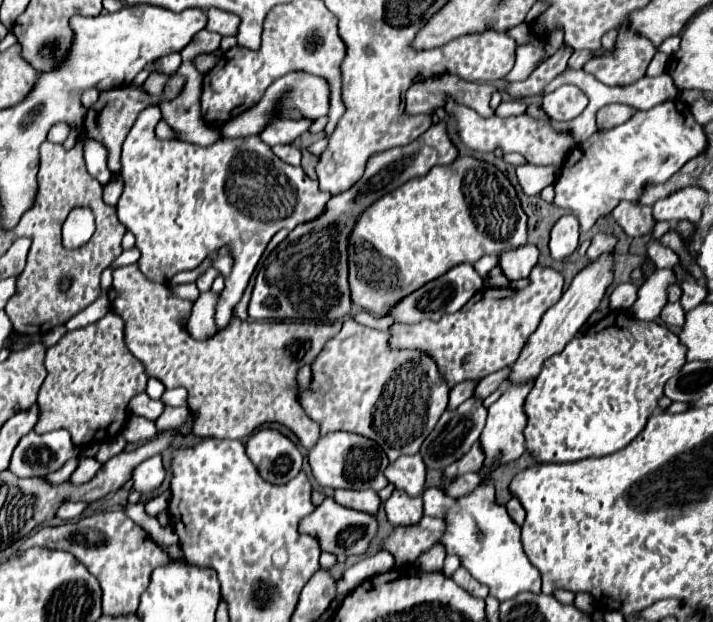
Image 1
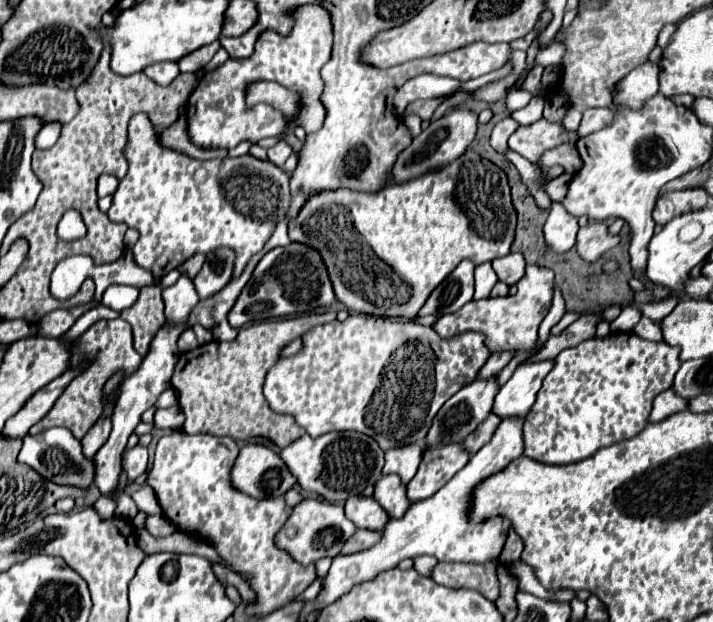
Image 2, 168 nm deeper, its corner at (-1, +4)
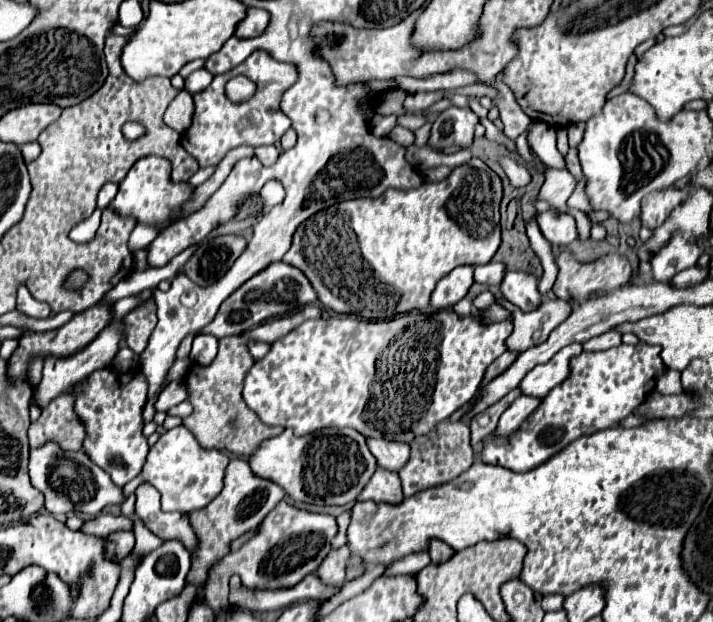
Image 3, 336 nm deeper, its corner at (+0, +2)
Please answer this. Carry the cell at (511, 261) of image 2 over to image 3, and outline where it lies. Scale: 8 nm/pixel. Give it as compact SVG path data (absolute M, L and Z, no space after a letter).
M486 263L474 269L474 281L480 285L500 285L502 279L504 279L502 263Z

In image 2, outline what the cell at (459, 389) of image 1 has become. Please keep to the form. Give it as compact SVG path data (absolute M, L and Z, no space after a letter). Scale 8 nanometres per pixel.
M493 353L489 361L479 369L477 379L493 379L513 359L513 355L515 353Z

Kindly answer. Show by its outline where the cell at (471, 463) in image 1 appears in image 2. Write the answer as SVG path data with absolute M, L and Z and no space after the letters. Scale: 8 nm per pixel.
M491 413L461 445L465 445L465 449L469 449L469 453L477 453L485 443L489 443L489 437L495 433L499 423L501 423L501 419Z

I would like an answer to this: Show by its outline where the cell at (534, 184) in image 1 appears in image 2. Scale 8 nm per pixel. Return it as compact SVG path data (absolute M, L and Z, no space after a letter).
M543 171L543 189L551 197L551 201L563 201L563 197L567 193L569 181L571 181L571 175L569 173L561 173L559 177L549 179L547 173Z

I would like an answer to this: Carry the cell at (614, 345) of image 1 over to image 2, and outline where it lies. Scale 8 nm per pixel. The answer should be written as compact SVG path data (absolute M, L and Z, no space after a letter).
M611 333L611 337L593 337L579 343L577 347L561 351L537 393L537 401L541 406L533 406L525 419L529 423L523 427L523 453L541 463L563 465L587 459L601 447L635 437L649 423L655 395L673 385L673 377L679 367L681 359L677 347L671 347L665 341L647 341L635 333Z

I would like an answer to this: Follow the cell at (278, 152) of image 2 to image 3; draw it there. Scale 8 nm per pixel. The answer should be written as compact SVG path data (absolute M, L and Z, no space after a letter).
M270 145L270 147L254 147L254 155L260 159L262 165L274 165L280 151L274 145Z

